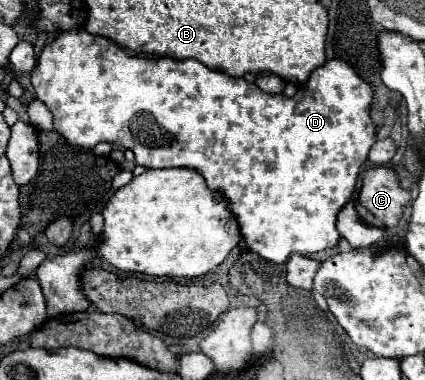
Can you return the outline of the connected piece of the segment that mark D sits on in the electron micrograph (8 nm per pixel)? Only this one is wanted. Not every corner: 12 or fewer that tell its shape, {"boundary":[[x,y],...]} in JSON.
{"boundary":[[57,31],[55,131],[191,167],[267,261],[339,241],[373,91],[293,95]]}

